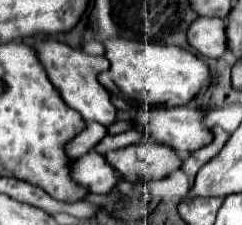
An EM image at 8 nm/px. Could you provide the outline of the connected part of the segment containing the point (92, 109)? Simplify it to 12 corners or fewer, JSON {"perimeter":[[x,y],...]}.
{"perimeter":[[58,41],[36,53],[66,105],[86,123],[116,123],[98,75],[106,57]]}

